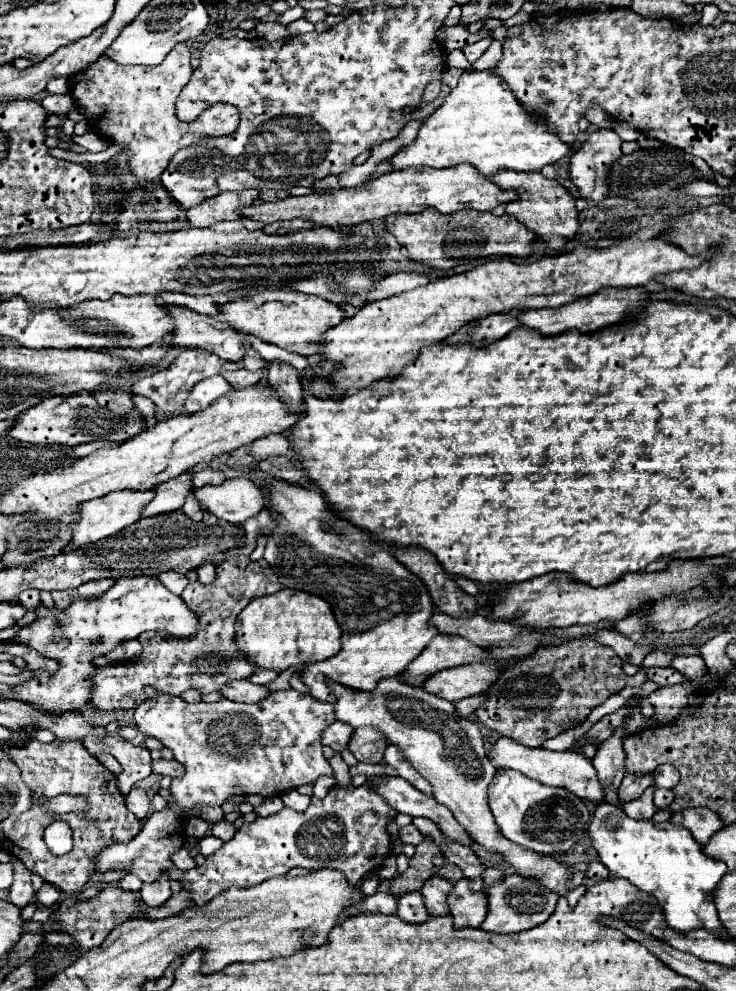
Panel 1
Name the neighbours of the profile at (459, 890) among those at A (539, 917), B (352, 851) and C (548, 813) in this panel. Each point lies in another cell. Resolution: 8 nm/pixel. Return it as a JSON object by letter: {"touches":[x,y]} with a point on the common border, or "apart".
{"A":{"touches":[487,907]},"B":"apart","C":"apart"}

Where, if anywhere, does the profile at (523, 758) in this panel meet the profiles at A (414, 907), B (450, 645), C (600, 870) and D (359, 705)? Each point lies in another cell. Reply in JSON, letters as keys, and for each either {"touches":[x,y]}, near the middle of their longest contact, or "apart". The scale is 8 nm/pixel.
{"A":"apart","B":"apart","C":"apart","D":{"touches":[490,759]}}

